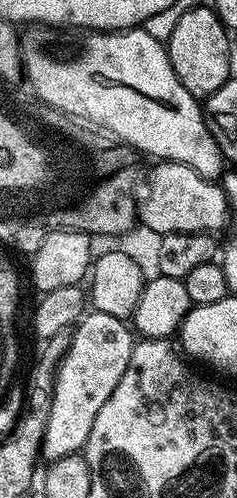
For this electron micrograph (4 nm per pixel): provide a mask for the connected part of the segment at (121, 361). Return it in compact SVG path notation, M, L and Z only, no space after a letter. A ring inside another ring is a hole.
M91 310L80 319L70 336L71 345L59 369L56 367L53 372L51 408L47 412L41 449L42 459L47 462L82 453L89 430L93 430L97 410L109 402L109 394L117 390L117 382L121 382L125 366L129 366L133 332L126 319Z

